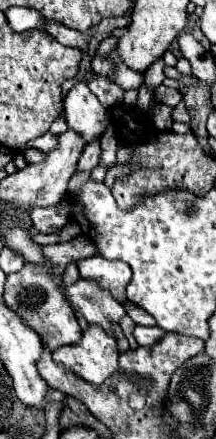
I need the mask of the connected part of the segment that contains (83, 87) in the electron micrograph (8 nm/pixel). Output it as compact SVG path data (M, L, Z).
M79 82L65 96L65 120L69 128L91 144L93 140L99 140L107 128L107 110L99 104L87 84Z

